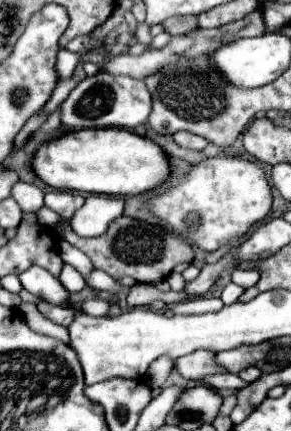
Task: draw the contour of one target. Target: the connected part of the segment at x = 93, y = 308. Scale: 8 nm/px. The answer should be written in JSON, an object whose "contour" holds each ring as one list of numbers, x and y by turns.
{"contour":[[92,298,86,300,81,308,84,313,95,317,102,317,107,315,111,304,109,301,100,298]]}

